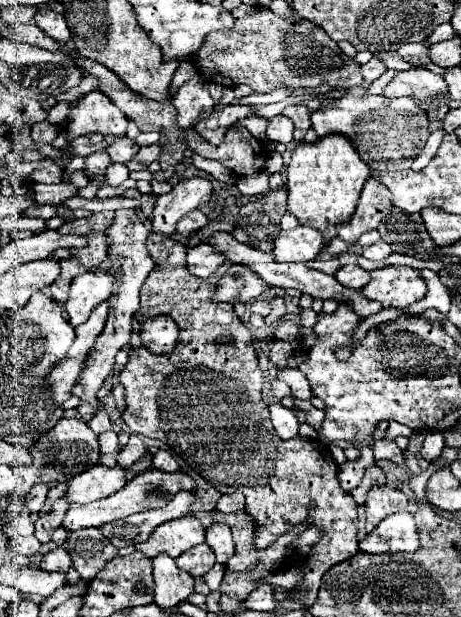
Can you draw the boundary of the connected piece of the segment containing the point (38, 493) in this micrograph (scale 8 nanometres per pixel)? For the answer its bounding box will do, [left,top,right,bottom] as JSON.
[26,485,48,513]

